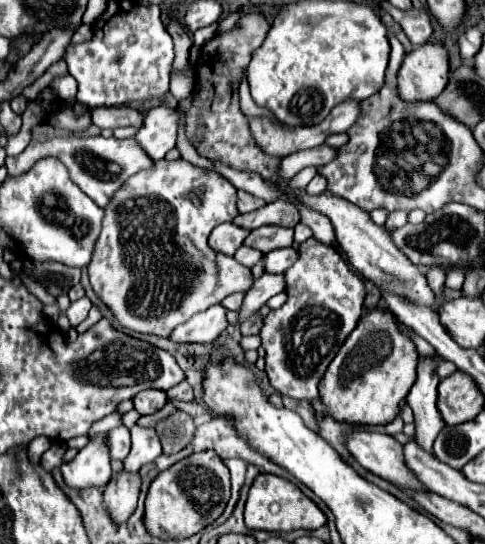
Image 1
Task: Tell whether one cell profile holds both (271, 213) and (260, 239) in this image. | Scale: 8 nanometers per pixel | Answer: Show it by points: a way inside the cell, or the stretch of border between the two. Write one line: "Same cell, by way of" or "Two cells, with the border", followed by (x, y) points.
Two cells, with the border (249, 231), (255, 230), (256, 228), (260, 228), (260, 226), (269, 225), (285, 226), (294, 229)

